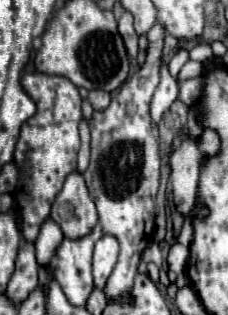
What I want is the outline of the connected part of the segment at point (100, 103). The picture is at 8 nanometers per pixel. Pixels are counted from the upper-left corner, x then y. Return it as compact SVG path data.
M94 88L94 90L90 90L88 100L94 106L94 110L104 110L110 104L110 92L100 90L100 88Z

